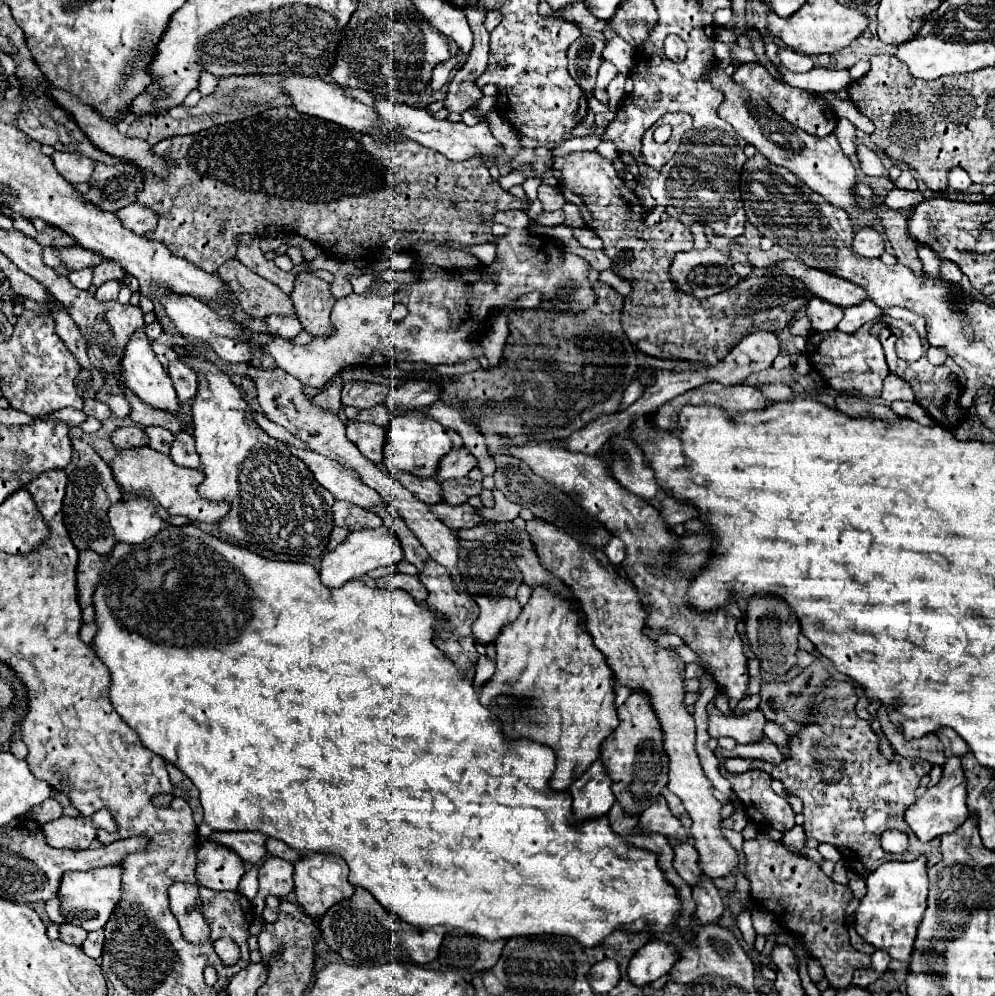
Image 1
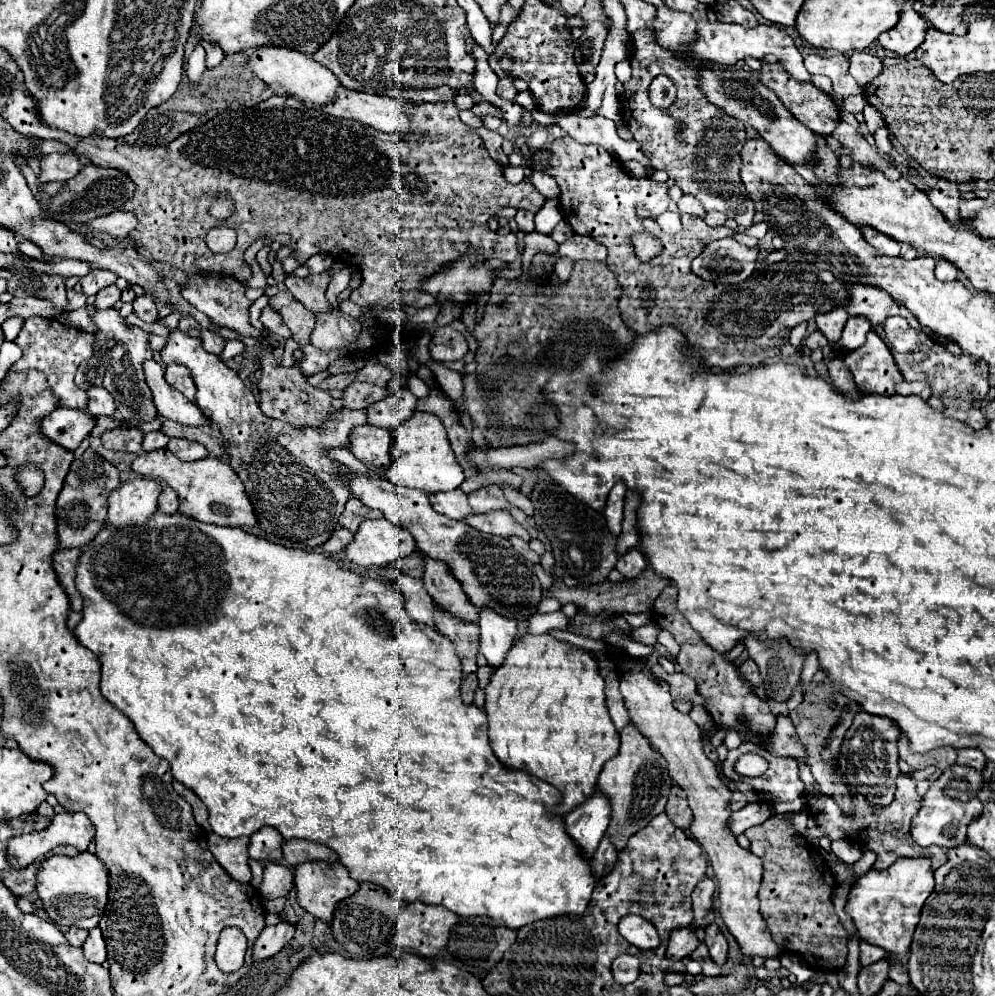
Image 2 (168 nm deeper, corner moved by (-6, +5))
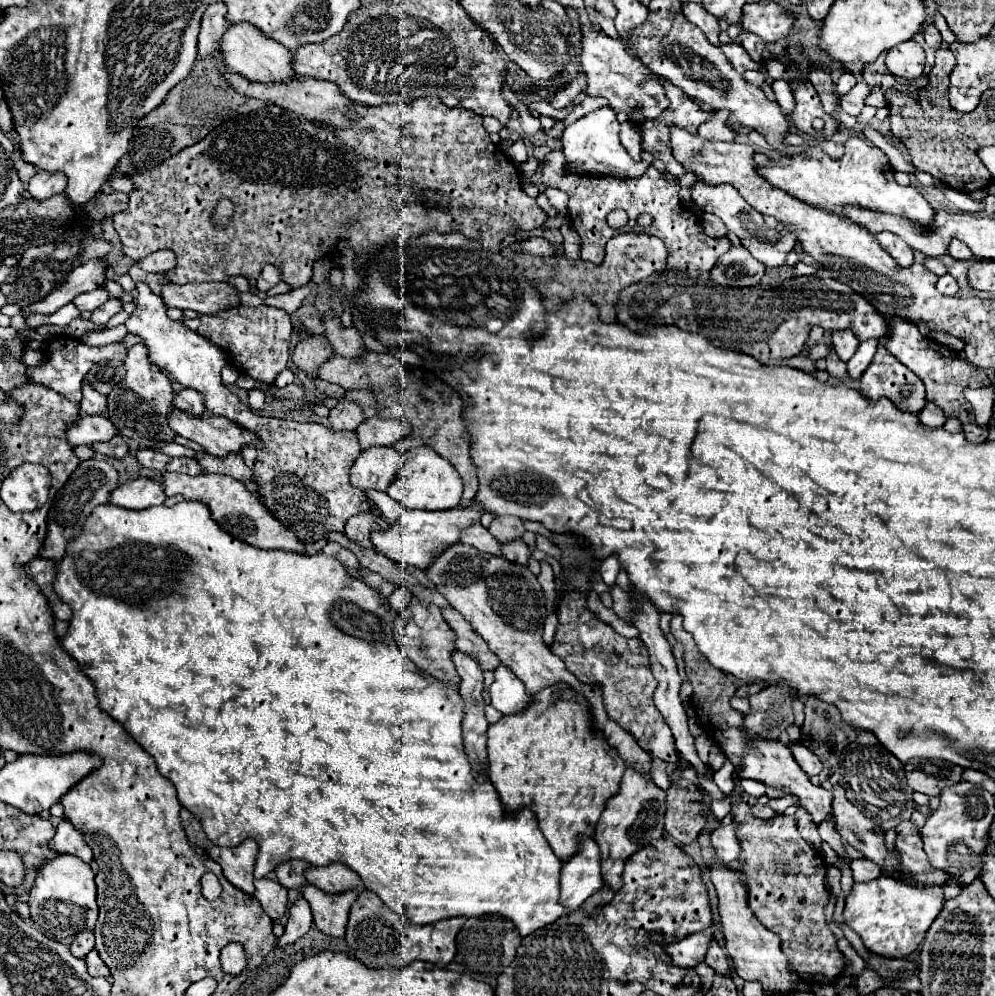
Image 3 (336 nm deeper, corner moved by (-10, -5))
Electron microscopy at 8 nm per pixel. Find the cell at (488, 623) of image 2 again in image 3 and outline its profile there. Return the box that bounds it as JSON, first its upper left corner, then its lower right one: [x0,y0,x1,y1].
[489,664,531,714]

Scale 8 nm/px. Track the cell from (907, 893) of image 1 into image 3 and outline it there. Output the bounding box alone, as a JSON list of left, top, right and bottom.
[845,875,943,958]

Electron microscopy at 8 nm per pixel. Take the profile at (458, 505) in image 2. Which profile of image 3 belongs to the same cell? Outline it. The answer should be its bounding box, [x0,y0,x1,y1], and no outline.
[461,524,501,556]

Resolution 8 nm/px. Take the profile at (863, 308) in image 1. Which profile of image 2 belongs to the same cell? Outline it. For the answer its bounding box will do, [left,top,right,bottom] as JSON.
[839,316,871,350]

